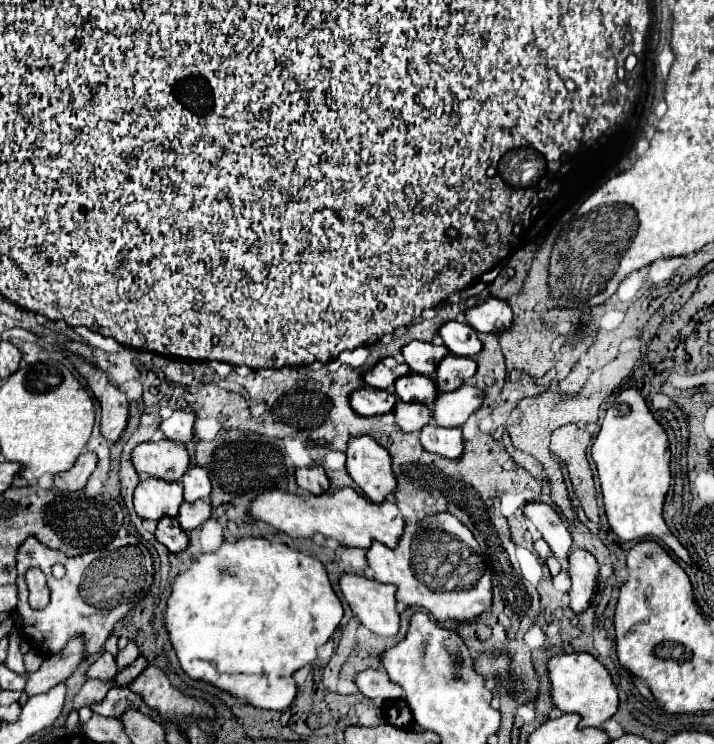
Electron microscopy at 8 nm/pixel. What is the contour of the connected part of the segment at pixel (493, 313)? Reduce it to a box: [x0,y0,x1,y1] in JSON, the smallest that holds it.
[465,298,513,332]

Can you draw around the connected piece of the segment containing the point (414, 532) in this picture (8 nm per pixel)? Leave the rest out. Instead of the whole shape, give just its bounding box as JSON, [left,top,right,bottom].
[367,514,493,622]

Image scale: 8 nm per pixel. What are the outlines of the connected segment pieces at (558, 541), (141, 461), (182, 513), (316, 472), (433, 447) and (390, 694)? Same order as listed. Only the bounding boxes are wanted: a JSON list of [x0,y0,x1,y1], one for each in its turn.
[[525,502,573,560],[133,440,189,482],[179,500,211,530],[295,466,329,494],[419,424,463,460],[357,670,403,700]]

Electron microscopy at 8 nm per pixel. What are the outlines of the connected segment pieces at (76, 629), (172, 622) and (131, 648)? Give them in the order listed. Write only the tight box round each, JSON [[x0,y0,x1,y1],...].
[[17,538,153,654],[165,538,343,711],[116,640,139,672]]

